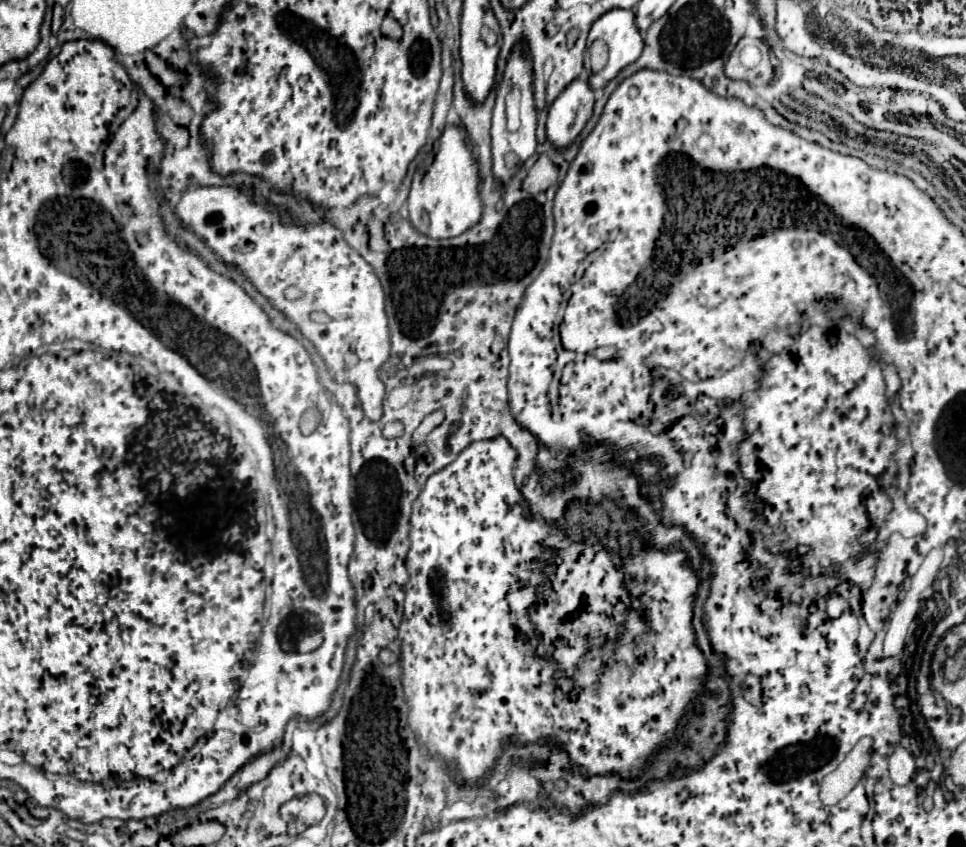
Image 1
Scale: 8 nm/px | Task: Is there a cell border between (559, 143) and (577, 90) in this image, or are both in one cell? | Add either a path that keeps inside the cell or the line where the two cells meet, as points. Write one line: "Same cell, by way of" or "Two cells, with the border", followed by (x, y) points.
Same cell, by way of (560, 128)

